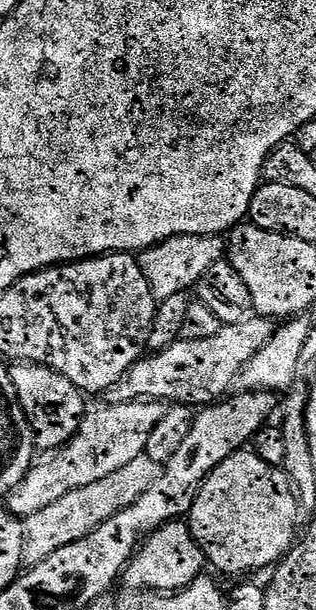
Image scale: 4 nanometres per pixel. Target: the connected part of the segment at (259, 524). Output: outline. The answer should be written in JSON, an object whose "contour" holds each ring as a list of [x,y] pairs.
{"contour":[[[251,451],[236,452],[230,458],[224,459],[219,466],[215,467],[205,481],[198,488],[198,493],[195,495],[194,505],[189,508],[188,524],[190,533],[196,539],[196,543],[202,549],[202,553],[206,556],[207,562],[212,564],[217,569],[219,574],[224,573],[254,573],[257,569],[269,570],[271,567],[278,565],[280,561],[290,552],[291,546],[295,544],[296,536],[294,532],[298,529],[298,517],[300,518],[300,510],[298,507],[298,498],[295,497],[293,488],[283,470],[281,468],[269,465],[264,459],[259,457],[257,452]]]}

